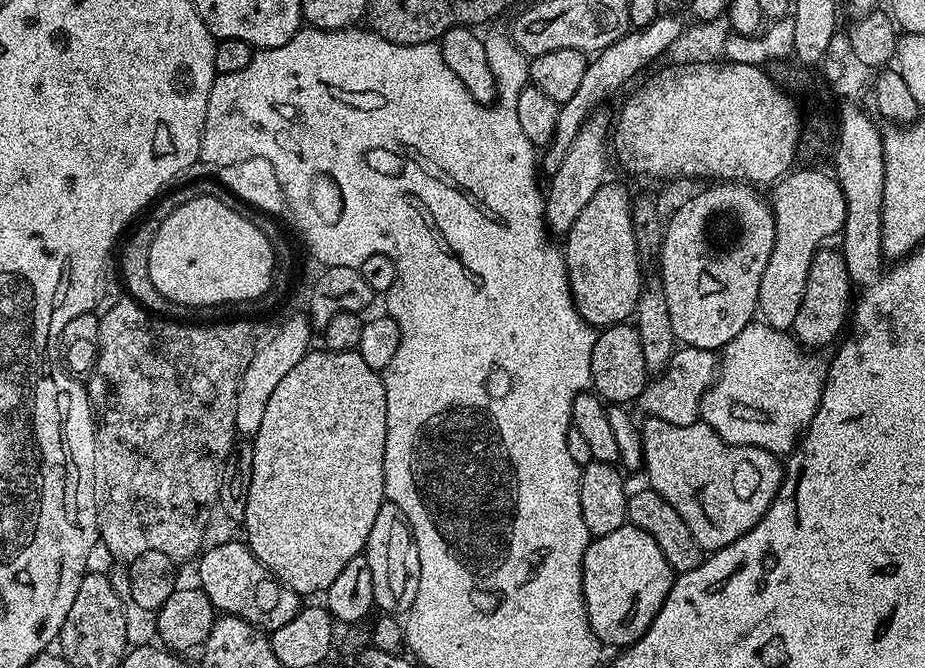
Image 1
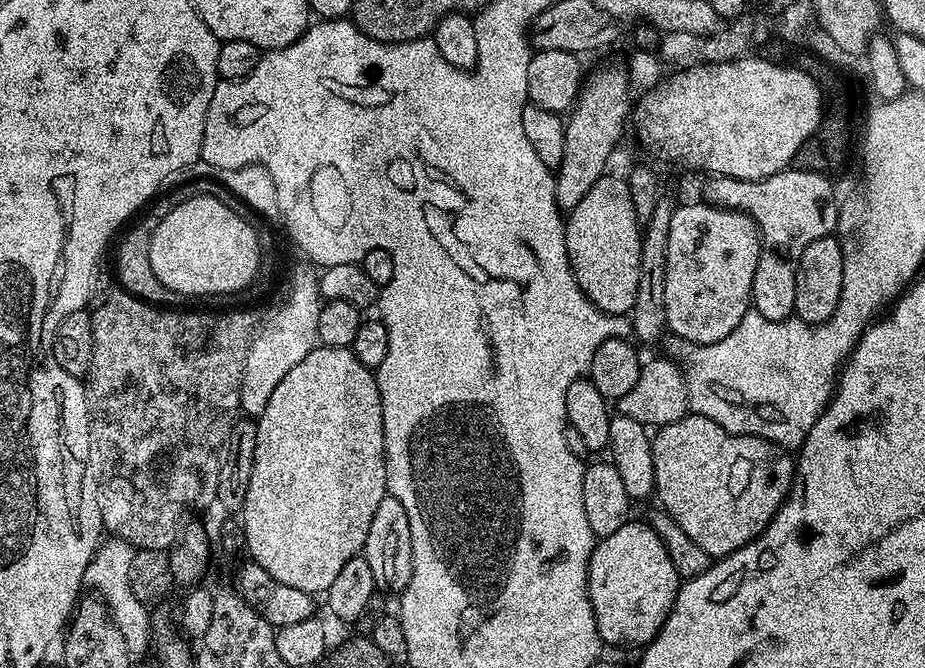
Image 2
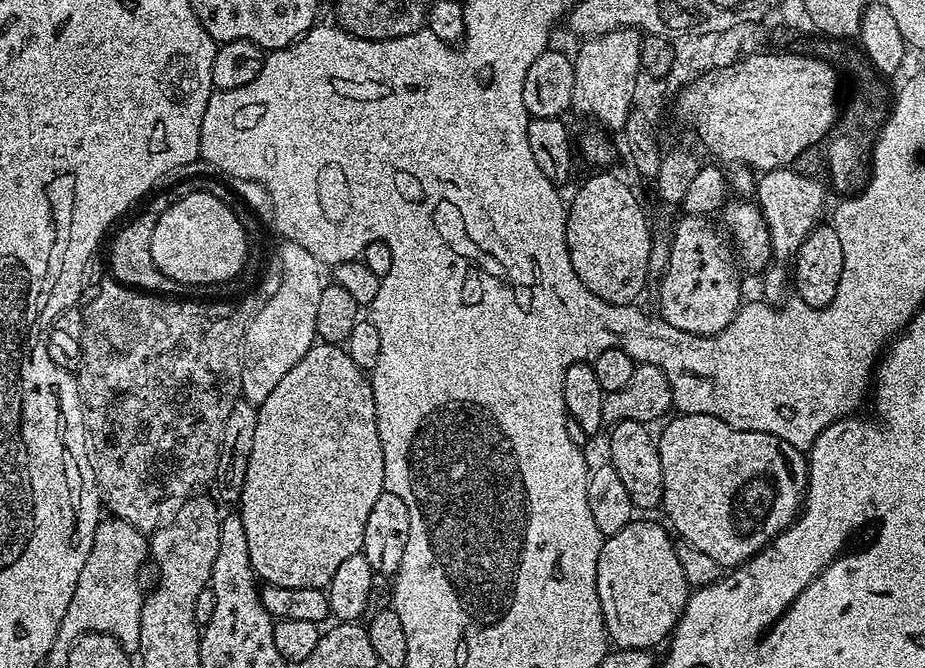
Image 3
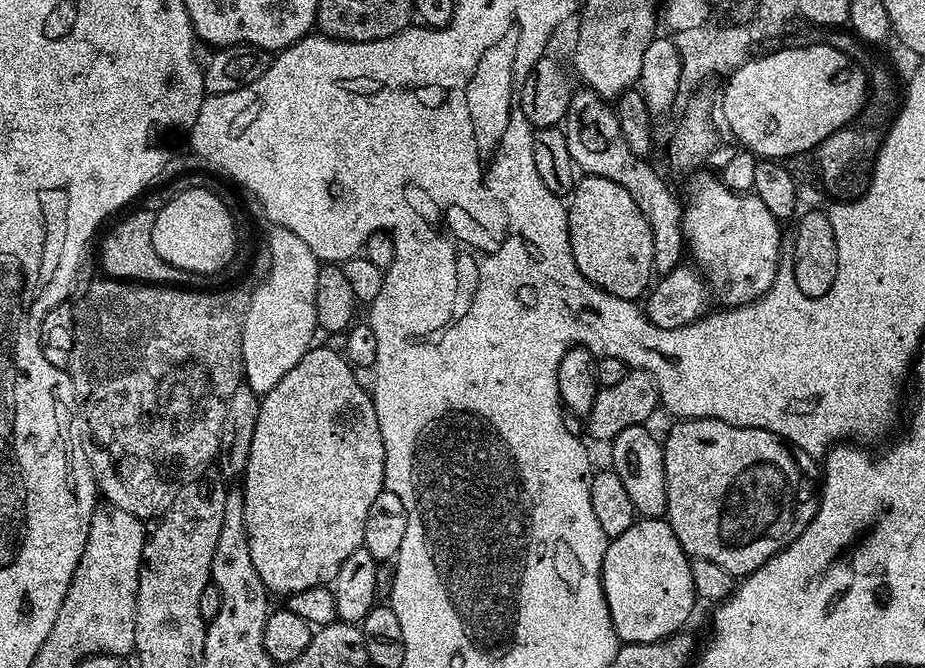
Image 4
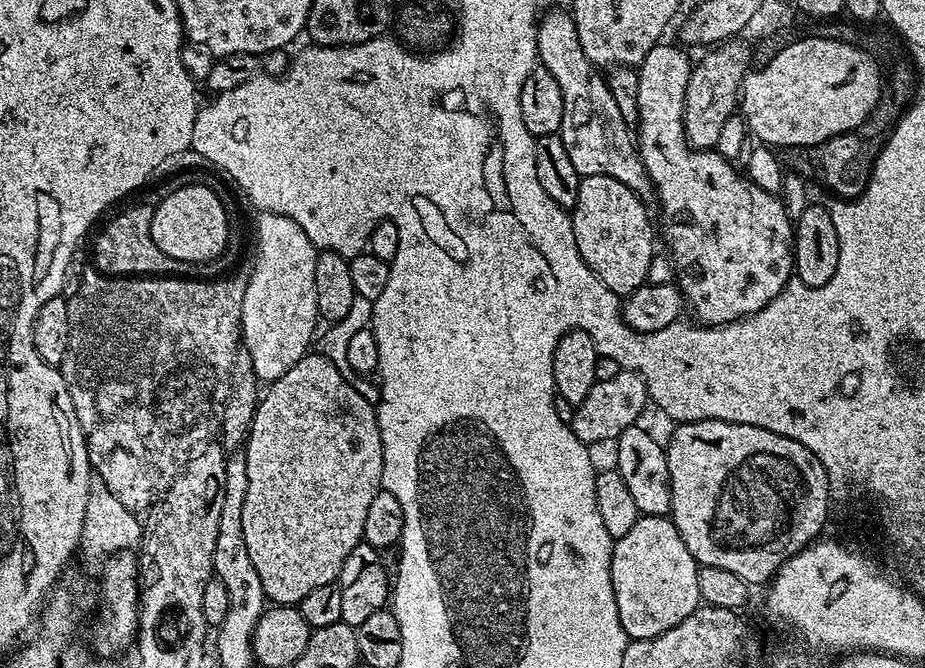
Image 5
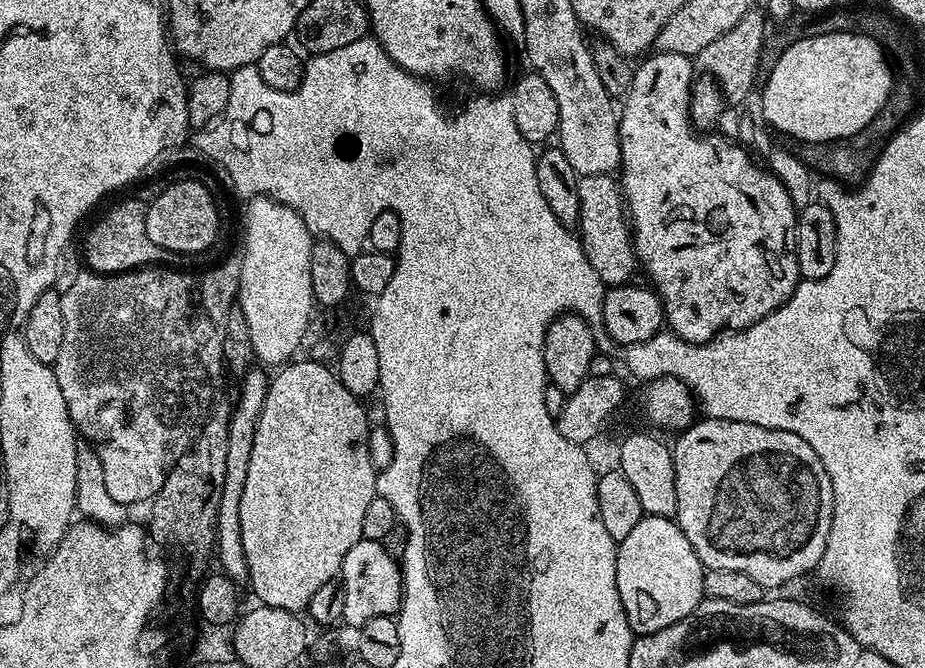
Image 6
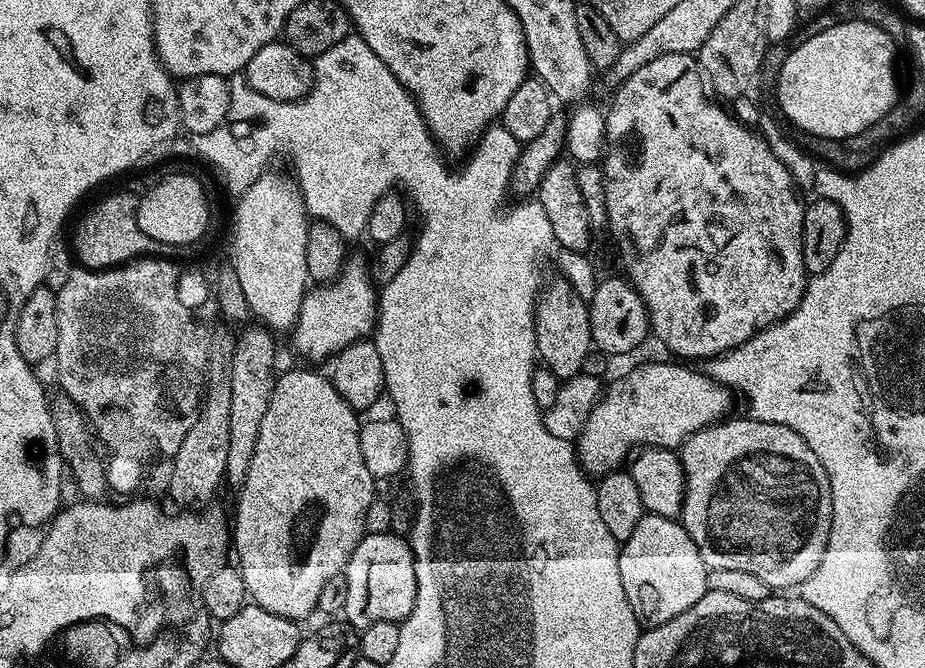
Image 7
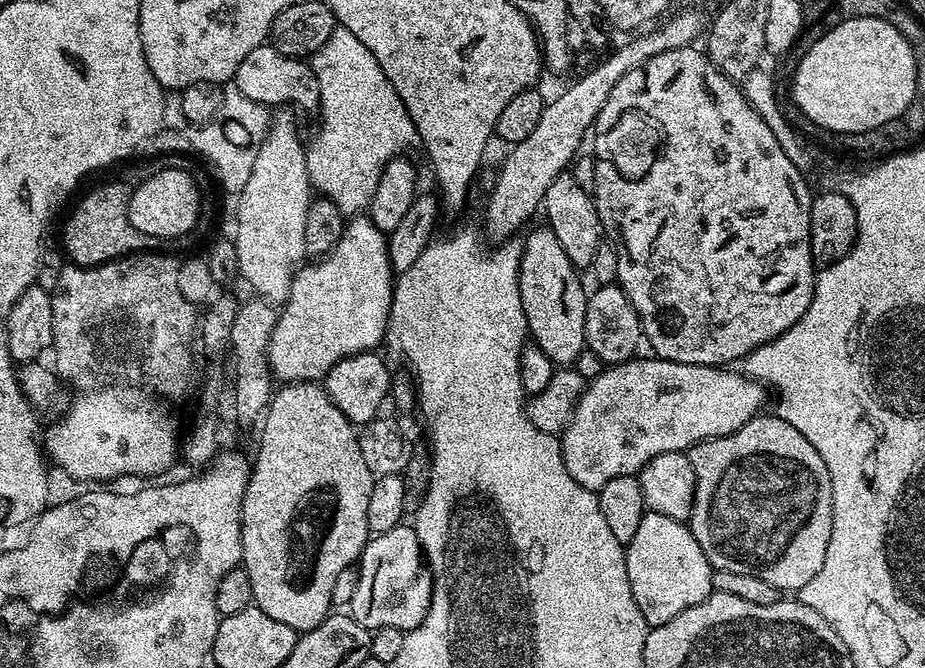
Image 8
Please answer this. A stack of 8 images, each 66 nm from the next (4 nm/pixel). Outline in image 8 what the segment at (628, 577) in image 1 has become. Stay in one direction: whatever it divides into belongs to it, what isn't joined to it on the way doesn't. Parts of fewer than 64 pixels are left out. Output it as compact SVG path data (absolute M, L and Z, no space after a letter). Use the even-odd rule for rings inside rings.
M645 511L638 531L626 546L624 561L630 578L630 594L634 594L634 602L650 626L670 622L670 618L682 614L682 610L690 610L690 606L698 606L698 602L714 591L713 566L706 554L702 554L702 546L698 546L691 527L666 518L666 514Z

